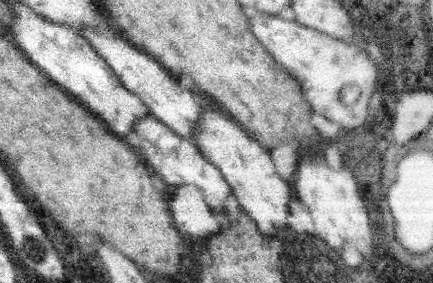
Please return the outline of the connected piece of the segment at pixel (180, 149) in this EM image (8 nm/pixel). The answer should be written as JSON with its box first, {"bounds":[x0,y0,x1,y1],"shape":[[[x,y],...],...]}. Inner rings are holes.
{"bounds":[135,116,232,220],"shape":[[[145,116],[135,124],[135,133],[139,136],[141,142],[137,147],[144,156],[144,160],[154,168],[154,172],[159,174],[167,184],[168,188],[176,188],[178,186],[195,186],[197,190],[202,192],[204,201],[213,210],[213,214],[224,220],[225,214],[225,198],[232,194],[232,188],[228,182],[221,177],[220,170],[212,162],[203,156],[195,144],[180,136],[169,125],[160,121],[157,117]]]}

